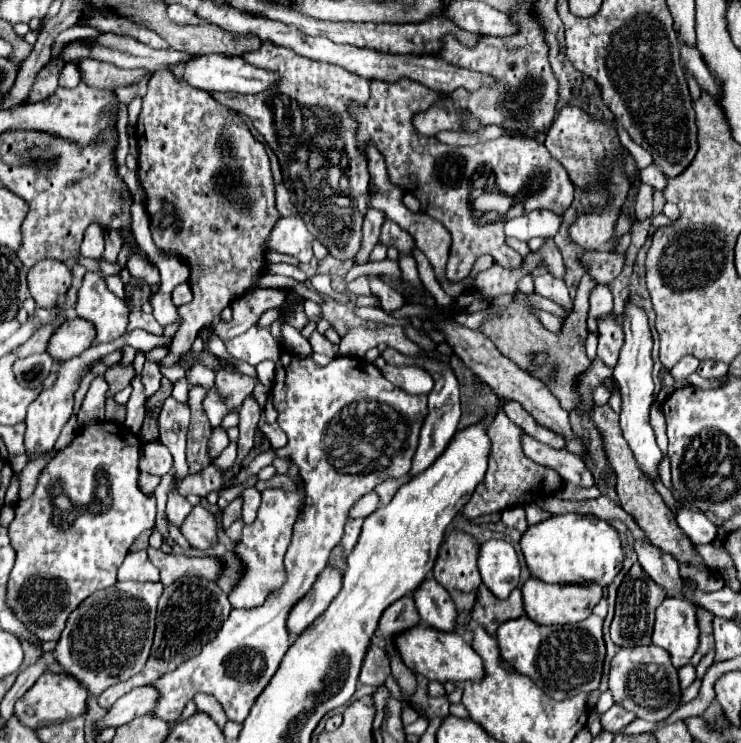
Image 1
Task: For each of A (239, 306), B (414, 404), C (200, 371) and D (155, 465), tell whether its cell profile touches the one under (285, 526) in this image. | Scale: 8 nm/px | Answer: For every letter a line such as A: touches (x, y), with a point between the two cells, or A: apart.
A: apart
B: touches (283, 559)
C: apart
D: apart

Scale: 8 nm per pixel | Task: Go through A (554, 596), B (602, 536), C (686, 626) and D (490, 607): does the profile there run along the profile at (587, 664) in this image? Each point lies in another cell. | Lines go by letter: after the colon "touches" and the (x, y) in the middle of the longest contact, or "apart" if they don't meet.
A: touches (555, 624)
B: apart
C: apart
D: touches (507, 620)

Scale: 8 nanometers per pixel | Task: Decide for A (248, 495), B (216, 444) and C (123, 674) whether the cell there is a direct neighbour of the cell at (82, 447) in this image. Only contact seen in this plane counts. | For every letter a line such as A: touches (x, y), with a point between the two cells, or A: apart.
A: apart
B: apart
C: touches (78, 606)

